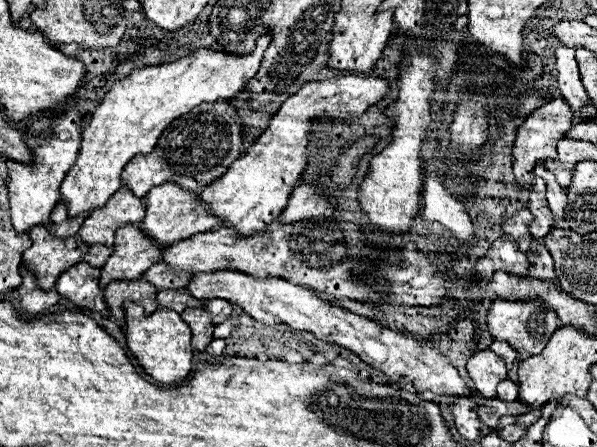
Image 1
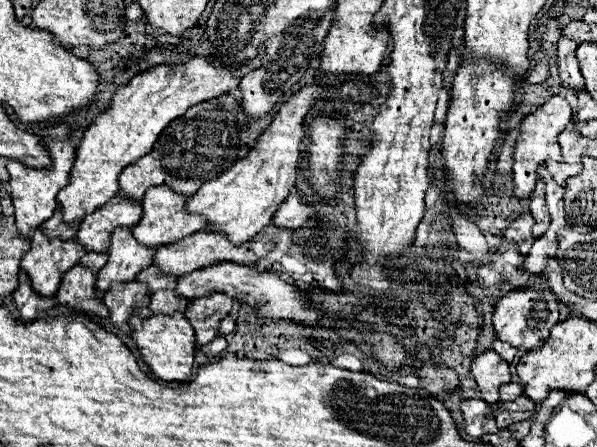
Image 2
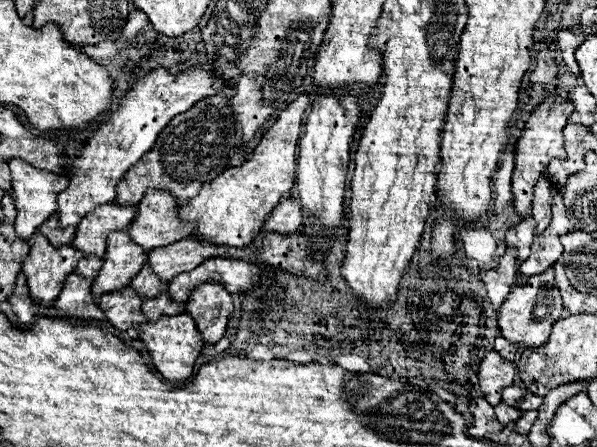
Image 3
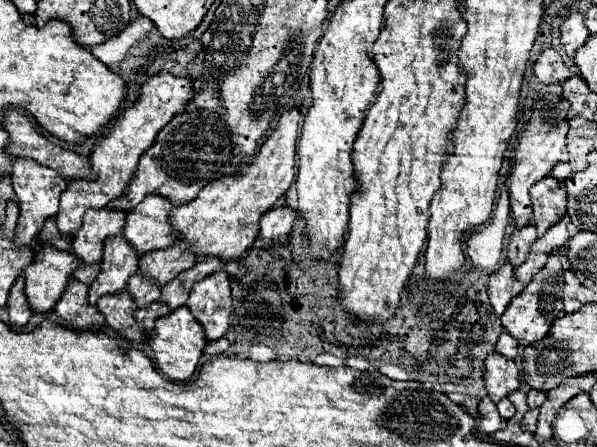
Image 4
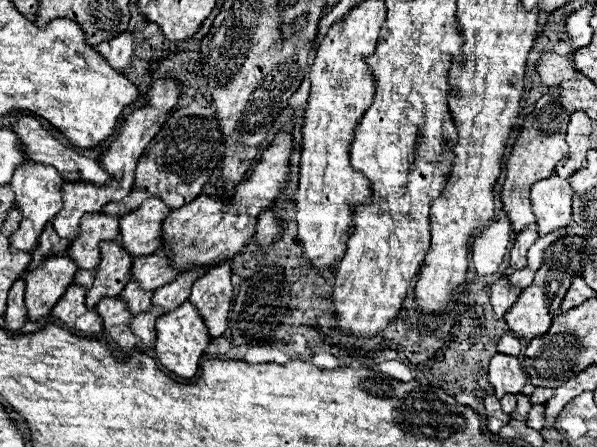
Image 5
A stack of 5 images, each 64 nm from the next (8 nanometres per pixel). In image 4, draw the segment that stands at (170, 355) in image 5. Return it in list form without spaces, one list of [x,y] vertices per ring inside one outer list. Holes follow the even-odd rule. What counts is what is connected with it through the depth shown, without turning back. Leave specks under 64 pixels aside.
[[[182,306],[182,308],[176,308],[174,312],[170,312],[168,316],[162,316],[158,318],[156,322],[156,328],[148,334],[150,336],[150,346],[156,354],[156,364],[158,368],[172,380],[188,380],[196,366],[198,366],[198,360],[202,356],[202,350],[204,346],[208,344],[206,340],[206,334],[204,334],[204,328],[200,326],[200,322],[192,316],[190,308],[188,306]]]

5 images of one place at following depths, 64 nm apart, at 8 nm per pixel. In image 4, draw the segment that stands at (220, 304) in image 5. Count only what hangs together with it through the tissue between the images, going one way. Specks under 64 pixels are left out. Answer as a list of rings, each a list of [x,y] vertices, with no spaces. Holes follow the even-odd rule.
[[[214,272],[212,276],[196,282],[186,304],[202,324],[208,340],[222,338],[228,332],[228,316],[233,304],[228,274]]]

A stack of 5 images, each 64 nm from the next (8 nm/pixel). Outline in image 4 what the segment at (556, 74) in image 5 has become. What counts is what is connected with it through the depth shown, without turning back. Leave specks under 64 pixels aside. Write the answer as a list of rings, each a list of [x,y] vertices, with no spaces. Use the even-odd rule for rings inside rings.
[[[548,48],[540,54],[540,58],[536,60],[534,64],[534,74],[538,76],[540,82],[544,84],[556,84],[556,82],[562,82],[562,80],[568,80],[568,76],[572,76],[570,72],[570,66],[564,62],[564,58]]]

